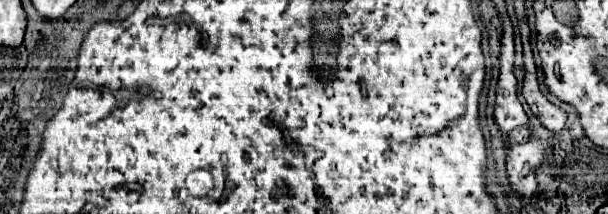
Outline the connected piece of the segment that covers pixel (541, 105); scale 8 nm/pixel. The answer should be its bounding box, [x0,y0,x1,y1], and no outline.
[520,31,566,131]

